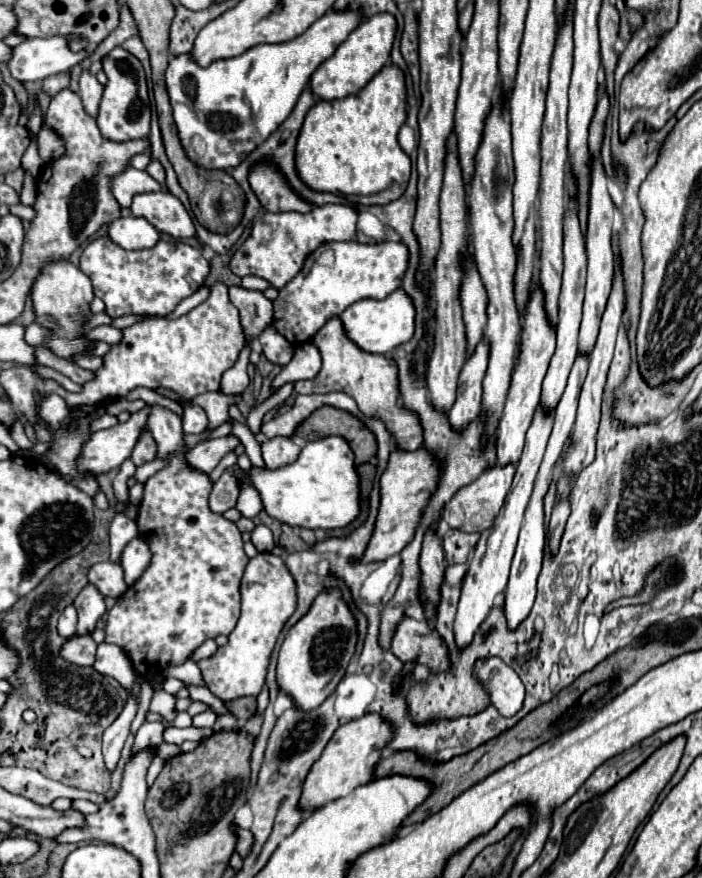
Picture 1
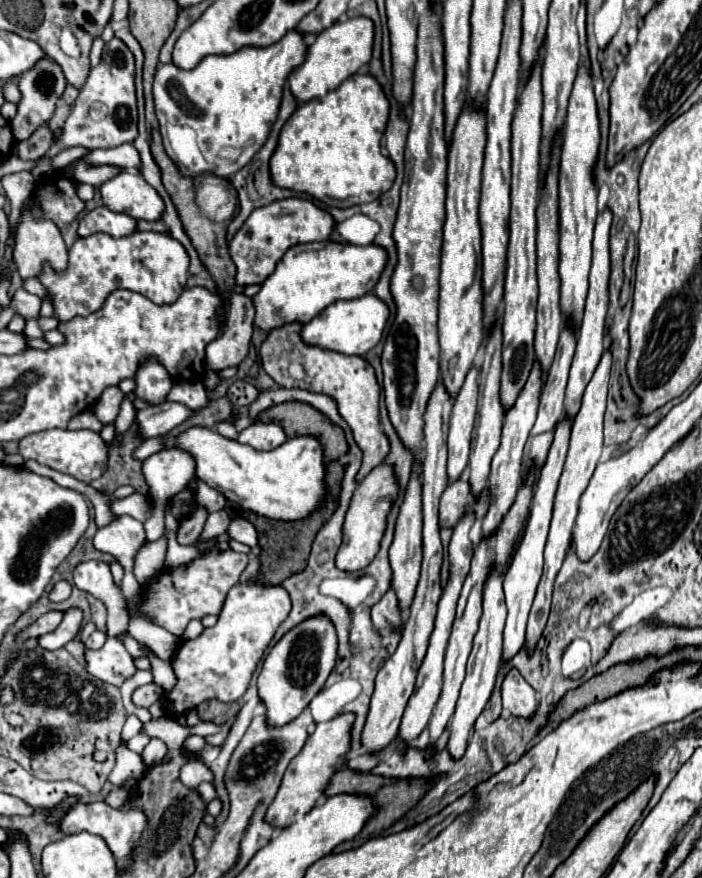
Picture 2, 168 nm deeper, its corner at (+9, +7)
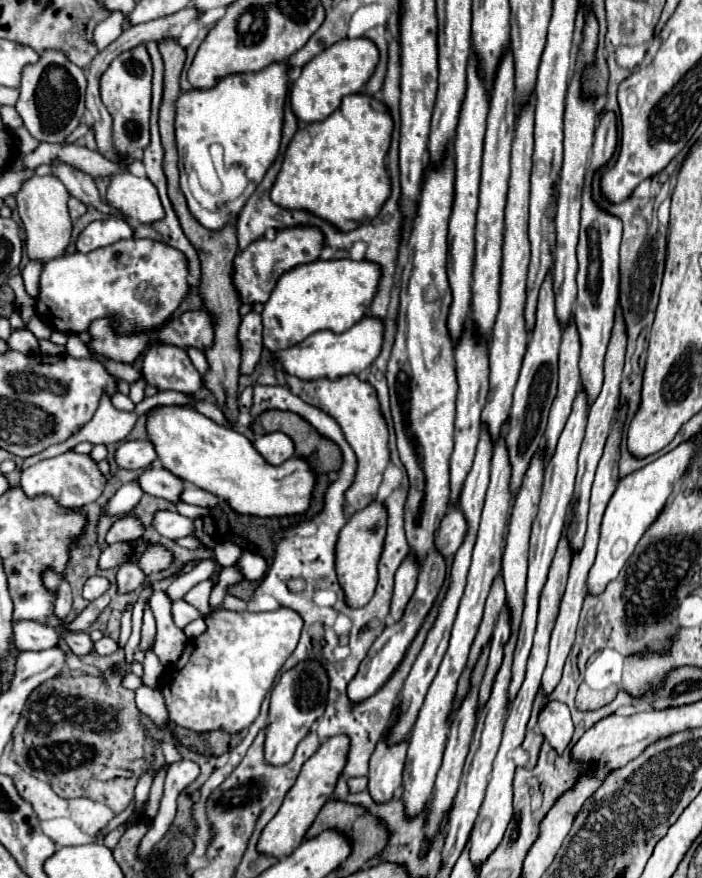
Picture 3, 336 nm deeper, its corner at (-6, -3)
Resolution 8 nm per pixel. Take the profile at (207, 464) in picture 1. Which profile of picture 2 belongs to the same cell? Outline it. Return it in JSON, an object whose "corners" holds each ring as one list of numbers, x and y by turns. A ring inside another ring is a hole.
{"corners":[[177,447,173,449,165,449,165,451,159,451,151,457,147,457,141,465,141,471,143,471,143,477,145,477,145,483,149,487,149,497,153,499,153,515,151,519,145,521,145,531,147,531,147,541,157,541,163,531,165,531,165,523,163,523,163,513,165,513,165,503,169,503,169,499,181,491,185,491,187,483,195,477,195,463,193,463,193,457]]}

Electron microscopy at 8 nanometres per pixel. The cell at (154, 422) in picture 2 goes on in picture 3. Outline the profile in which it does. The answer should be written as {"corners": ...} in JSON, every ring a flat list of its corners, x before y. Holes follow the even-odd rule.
{"corners":[[124,441,116,451,116,463,124,469,144,469,156,461,152,441]]}

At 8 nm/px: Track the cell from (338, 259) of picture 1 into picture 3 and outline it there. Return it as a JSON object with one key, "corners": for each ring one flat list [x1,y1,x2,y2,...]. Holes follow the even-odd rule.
{"corners":[[316,259,290,269,278,279,262,311,264,347,268,347,270,351,282,351,298,345,300,341,322,329,332,329,334,333,350,329,366,315,378,285,380,265,372,265,372,261]]}

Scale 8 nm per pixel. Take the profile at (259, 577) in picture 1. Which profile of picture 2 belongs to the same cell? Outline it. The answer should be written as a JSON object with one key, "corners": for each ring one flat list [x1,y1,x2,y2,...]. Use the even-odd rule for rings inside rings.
{"corners":[[233,585,225,597,217,623,213,627,203,629,197,639,179,641,177,655,171,661,177,683,173,689,163,693,167,715,183,715,195,709,199,703,211,699,217,699,221,703,233,703,243,697,253,677,253,671,257,669,257,663,269,647,277,627,287,619,289,611,291,599,281,585]]}

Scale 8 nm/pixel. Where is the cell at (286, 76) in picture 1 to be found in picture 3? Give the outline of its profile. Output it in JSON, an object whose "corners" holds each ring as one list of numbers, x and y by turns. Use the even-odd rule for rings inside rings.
{"corners":[[272,63,270,67,258,73,234,73,218,79,218,83,210,89,190,89,180,93,176,99,176,143,180,155,180,169,186,175,190,169,196,169,200,183,208,191,218,191,220,181,214,173,212,159,208,155,208,147,218,143,224,147,226,165,240,163,246,169,248,185,240,197,226,203,218,211,210,211,204,207,190,209,192,215,206,229,222,229,232,215,238,215,244,207,246,199,254,193,256,185,262,181,264,173,276,159,282,141,284,127,284,105,288,97,288,63]]}

